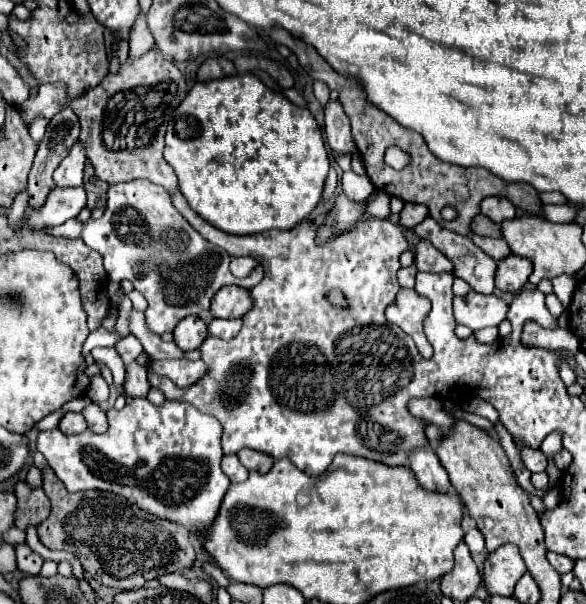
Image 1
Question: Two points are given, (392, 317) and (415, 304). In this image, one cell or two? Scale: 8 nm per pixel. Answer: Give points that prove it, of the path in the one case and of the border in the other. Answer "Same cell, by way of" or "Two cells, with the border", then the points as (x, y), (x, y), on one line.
Same cell, by way of (406, 310)

